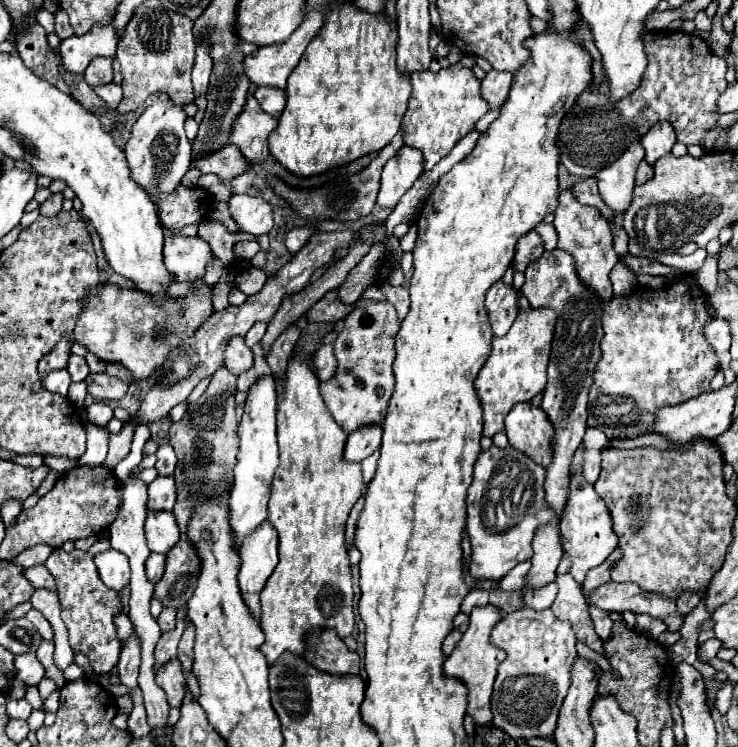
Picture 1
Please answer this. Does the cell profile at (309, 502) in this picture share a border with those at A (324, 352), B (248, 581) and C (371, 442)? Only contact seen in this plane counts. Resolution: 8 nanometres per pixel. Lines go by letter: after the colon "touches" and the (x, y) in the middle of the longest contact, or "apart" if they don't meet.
A: touches (314, 370)
B: touches (273, 569)
C: touches (343, 452)

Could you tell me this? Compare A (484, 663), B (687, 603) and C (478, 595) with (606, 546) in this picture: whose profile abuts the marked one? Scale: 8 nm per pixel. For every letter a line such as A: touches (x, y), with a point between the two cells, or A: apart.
A: apart
B: apart
C: apart

